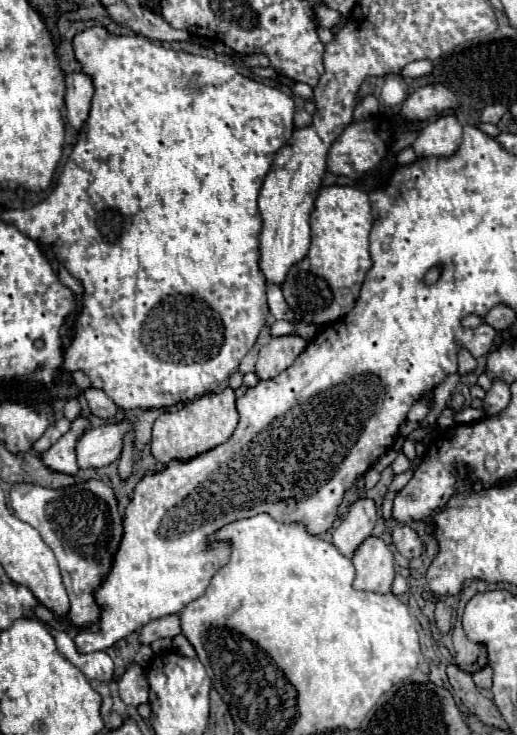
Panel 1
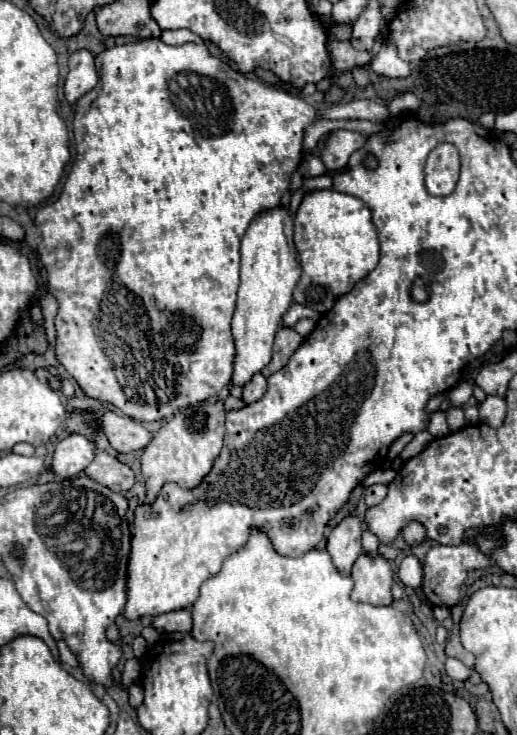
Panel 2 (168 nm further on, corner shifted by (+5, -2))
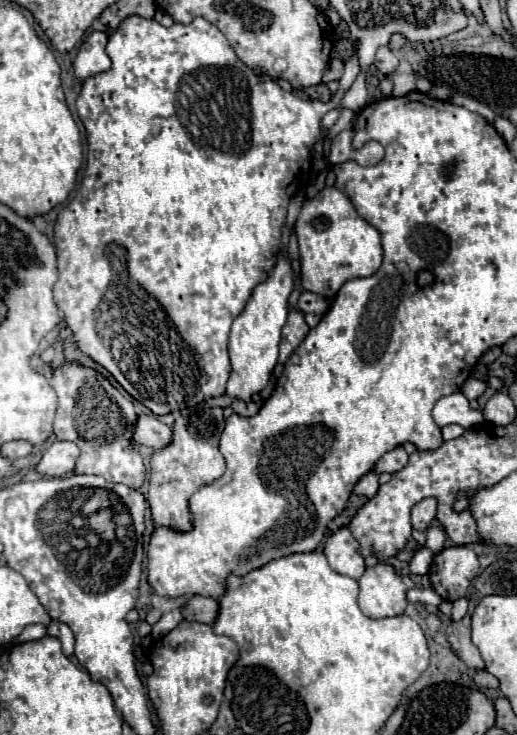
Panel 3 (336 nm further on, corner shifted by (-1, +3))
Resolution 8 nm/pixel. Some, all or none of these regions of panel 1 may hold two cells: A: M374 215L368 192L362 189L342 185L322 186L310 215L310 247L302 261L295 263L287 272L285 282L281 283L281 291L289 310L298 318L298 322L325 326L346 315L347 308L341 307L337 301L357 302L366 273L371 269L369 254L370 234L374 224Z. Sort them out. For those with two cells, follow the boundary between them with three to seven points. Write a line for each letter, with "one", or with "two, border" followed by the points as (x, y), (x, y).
A: one

